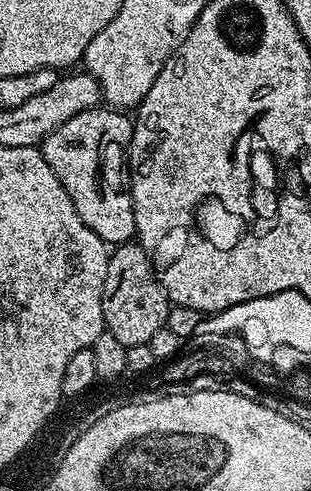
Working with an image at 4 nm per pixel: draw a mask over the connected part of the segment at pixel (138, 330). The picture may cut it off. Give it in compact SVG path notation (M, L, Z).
M125 243L117 245L111 250L108 266L106 267L106 283L102 291L102 311L104 312L104 327L107 332L118 339L123 345L146 345L154 335L154 331L165 328L170 302L168 292L156 278L156 269L146 251L138 243Z

